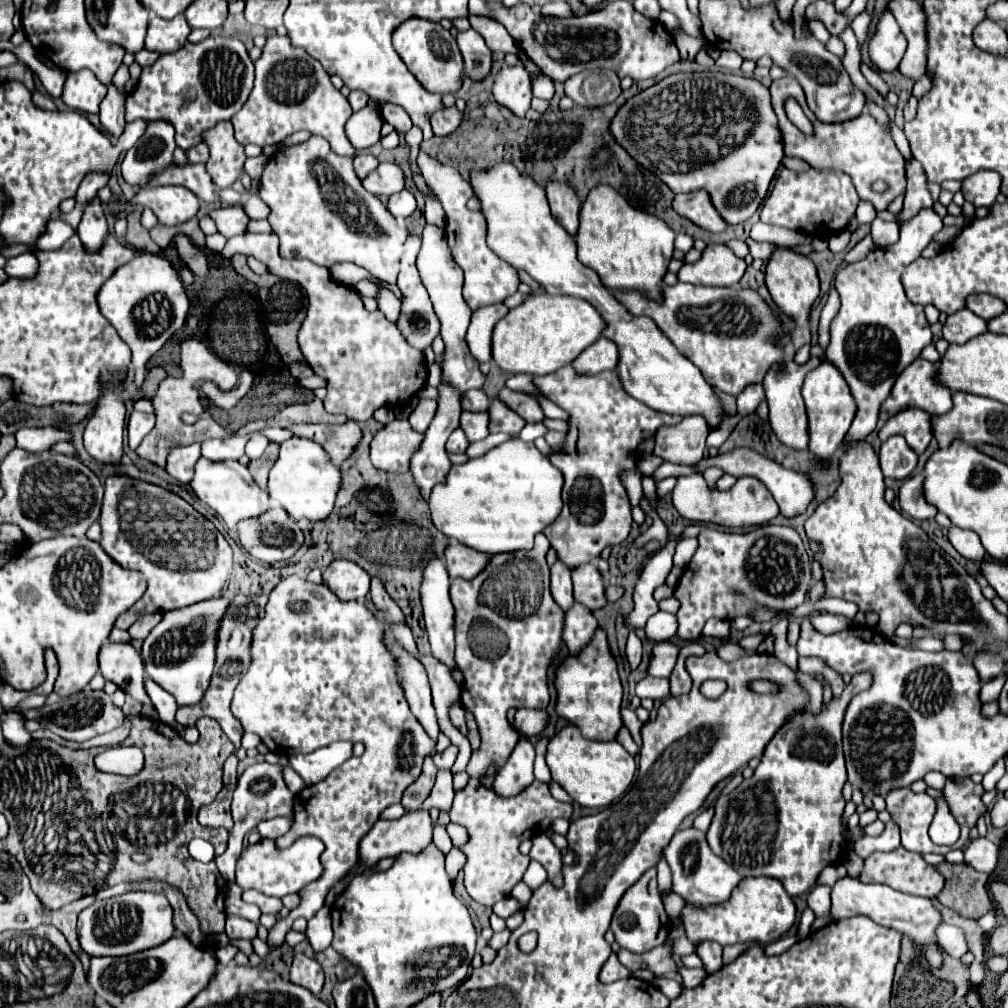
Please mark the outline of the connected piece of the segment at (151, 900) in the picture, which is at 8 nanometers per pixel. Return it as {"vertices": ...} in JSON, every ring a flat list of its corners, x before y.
{"vertices":[[133,891,113,897,109,901,95,901,85,911,81,911,77,935,81,949,91,957,133,955,137,951,145,951,149,947,157,947,169,941,173,937,171,917,173,917,171,905,163,895]]}

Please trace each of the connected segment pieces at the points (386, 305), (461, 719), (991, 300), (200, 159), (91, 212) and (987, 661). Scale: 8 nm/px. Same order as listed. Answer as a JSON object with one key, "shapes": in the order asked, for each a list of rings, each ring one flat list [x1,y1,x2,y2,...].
{"shapes":[[[375,283,377,285,377,303,379,303,379,309,385,313,385,317,387,319,391,319,391,321,397,321,397,317,399,317,399,307,401,307,401,301,399,301,399,297,393,293,393,291,389,291,387,287,383,287,381,283]],[[459,699,451,705,451,709,449,709,449,719,451,719,451,723,453,723,463,735,467,735,467,727,465,727,465,709,461,707,461,701,459,701]],[[985,293,969,295,965,301,965,307,969,311,973,311,975,315,979,315,981,319,991,319,991,317,997,317,1003,311,1007,311,1007,305,1003,301,999,301,993,295,985,295]],[[199,143,197,147,191,147,191,151,187,151,185,155,187,155,187,161,189,163,205,163,207,161,207,153,209,149,207,149,207,145,205,143]],[[95,197,87,205,83,205,83,217,77,227,77,235,81,237,85,249,89,253,93,253,101,247,103,239,107,237,107,231,109,231,109,227,107,227,103,205,101,205,99,197]],[[983,651,983,653,977,653,977,655,973,657,973,663,975,663,977,673,981,675,981,683,987,683,987,681,991,681,993,677,997,677,997,675,1003,673,1005,657]]]}

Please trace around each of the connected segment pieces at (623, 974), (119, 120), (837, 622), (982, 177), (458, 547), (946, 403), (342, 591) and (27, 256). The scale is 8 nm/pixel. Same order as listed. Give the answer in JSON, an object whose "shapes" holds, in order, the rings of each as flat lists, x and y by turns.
{"shapes":[[[611,953,611,957,605,961,605,965,603,965,603,969,601,969,599,979,601,979,603,983,613,983,613,981,627,979,627,977,629,977,629,971,619,963,617,955]],[[109,85,109,93,105,95,105,99,103,99,103,103,101,103,99,119,101,119,103,129,105,129,111,137,115,137,115,139,123,133,123,127,125,127,123,101,125,101,125,97,123,97,113,85]],[[818,613,816,618,811,618,811,622,817,631,824,634,835,633,852,625,843,615,831,613]],[[977,171,969,175,969,179,961,181,961,193,965,201,973,203,975,207,991,207,999,195,999,185,1001,175,995,171]],[[457,541,449,543,445,549,445,563,447,563,447,571,449,571,451,579,455,579,455,577,473,579,475,575,479,575,483,571,487,561,489,561,487,553,479,553]],[[915,359,897,377,893,391,881,405,879,417,887,421,903,409,919,407,929,415,945,415,953,407,953,395,949,389,935,383,935,365,925,359]],[[335,559,323,569,323,583,341,601,361,601,369,593,369,575,347,559]],[[23,253,19,257,13,257,7,261,7,265,3,267,3,271,9,277,33,277,37,273,37,259,31,253]]]}

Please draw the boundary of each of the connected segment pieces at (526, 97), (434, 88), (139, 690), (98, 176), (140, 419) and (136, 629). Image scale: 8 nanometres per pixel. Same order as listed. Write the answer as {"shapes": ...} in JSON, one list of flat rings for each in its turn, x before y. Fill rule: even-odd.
{"shapes":[[[523,63,515,65,515,67,509,67,505,65,497,79,495,79,495,85,493,85,493,97,495,101,501,105,501,107,507,107,511,113,515,113,517,117,525,117,525,113,531,109,531,79,529,79,529,73,527,69,523,67]],[[409,19,401,23,401,27,393,31,393,47,403,59,403,63,409,67,409,71,427,91,445,95,445,93,455,93,461,87,463,59,457,49,457,41,439,23,425,19]],[[107,643,99,653,101,675,115,683,121,691,131,695,143,707,151,707,151,701,143,689,143,663,141,655,131,643]],[[91,171,89,175,85,175,77,191,77,203,87,203,89,199,93,199,97,191,107,185,109,177,111,177,109,171]],[[133,411,129,415,129,423,127,423,127,435,129,435,129,447,135,451,139,447,139,443,143,441,143,437,153,429,155,425,155,415,153,413,139,413]],[[163,613,143,615,141,619,137,619,137,623,135,623,135,625,131,625,131,627,129,627,129,635,131,635,133,639,137,639,137,641,143,641,143,639,151,633,151,629,153,629,161,619,163,619]]]}

